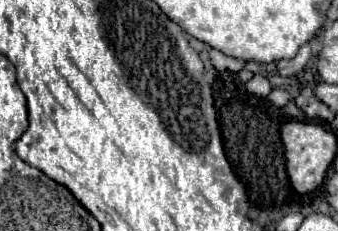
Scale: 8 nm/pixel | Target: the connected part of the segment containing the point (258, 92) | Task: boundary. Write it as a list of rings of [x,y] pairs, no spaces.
[[[255,74],[247,84],[243,84],[243,88],[249,94],[255,94],[255,96],[265,98],[269,94],[269,80],[263,74]]]

